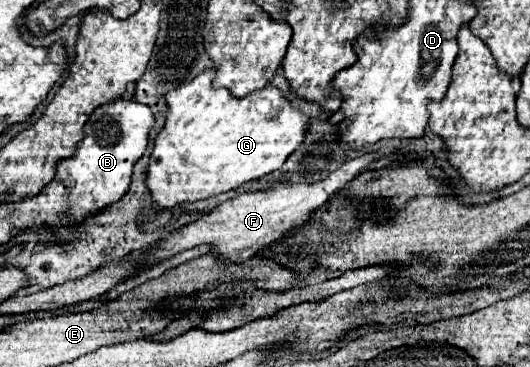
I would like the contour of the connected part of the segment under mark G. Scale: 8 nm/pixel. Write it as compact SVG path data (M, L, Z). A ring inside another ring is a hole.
M206 69L190 83L180 85L178 89L168 91L166 95L166 105L168 105L166 121L162 131L154 139L154 149L150 155L148 177L146 177L146 185L154 201L154 215L172 209L176 205L202 201L238 189L248 181L256 181L280 169L282 163L288 159L288 155L294 153L304 141L304 133L308 129L308 117L298 109L294 109L276 87L268 85L262 91L250 93L244 99L236 99L228 93L228 89L212 89L214 73L216 73L214 69Z

